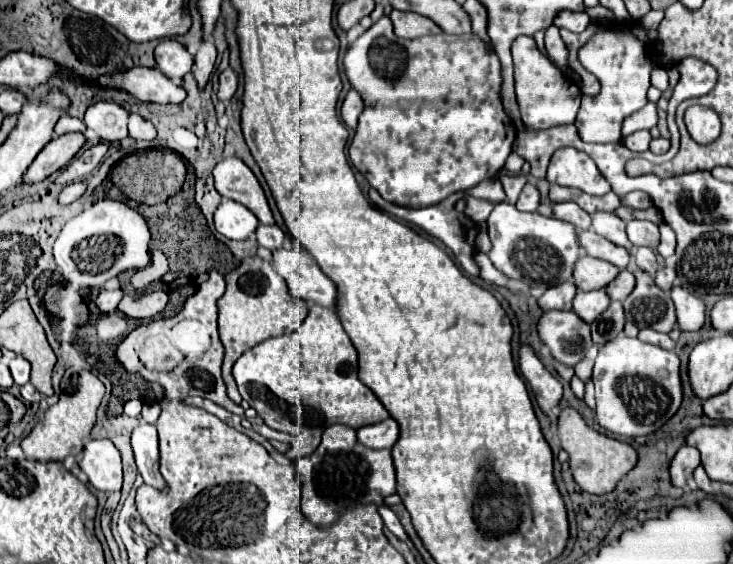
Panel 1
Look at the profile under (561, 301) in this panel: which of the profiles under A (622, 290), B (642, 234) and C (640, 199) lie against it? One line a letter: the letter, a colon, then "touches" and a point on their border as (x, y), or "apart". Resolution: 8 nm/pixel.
A: apart
B: apart
C: apart

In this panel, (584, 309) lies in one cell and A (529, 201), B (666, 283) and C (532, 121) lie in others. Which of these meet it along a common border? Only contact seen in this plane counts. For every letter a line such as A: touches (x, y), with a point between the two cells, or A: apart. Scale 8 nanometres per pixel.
A: apart
B: apart
C: apart

